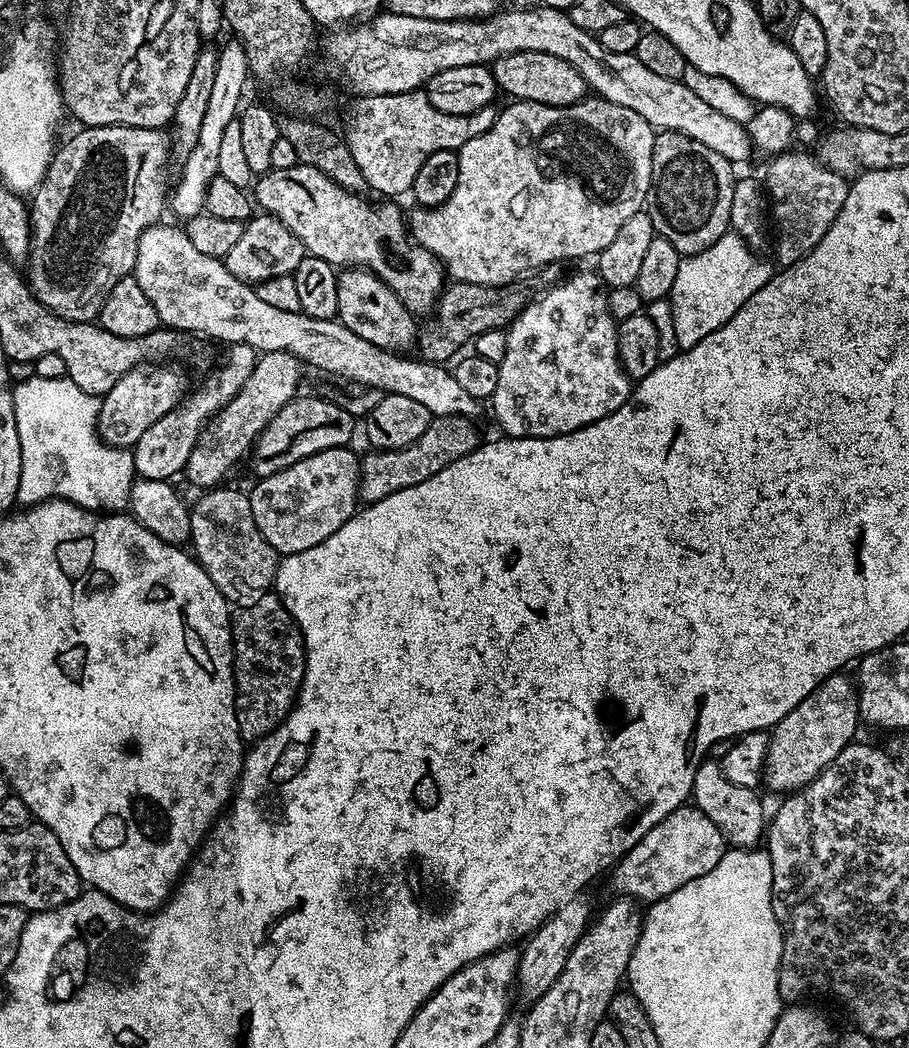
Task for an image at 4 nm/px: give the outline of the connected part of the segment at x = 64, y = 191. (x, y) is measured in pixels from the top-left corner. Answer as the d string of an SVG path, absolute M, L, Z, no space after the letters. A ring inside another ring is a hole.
M107 124L101 128L89 128L87 126L79 129L77 136L69 138L65 144L57 147L48 173L44 181L36 187L36 191L30 196L30 219L32 222L32 250L28 253L26 261L26 279L29 288L54 314L58 314L67 320L74 322L92 322L99 317L102 306L106 302L106 294L114 290L114 286L122 278L133 275L136 270L136 259L138 258L138 242L147 228L152 227L161 219L160 216L166 212L166 197L170 192L170 180L168 184L168 160L170 161L170 136L167 131L158 128L127 128L121 124Z

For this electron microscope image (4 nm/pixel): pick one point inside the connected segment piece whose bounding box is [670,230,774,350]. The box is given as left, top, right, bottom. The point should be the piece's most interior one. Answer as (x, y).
(710, 287)

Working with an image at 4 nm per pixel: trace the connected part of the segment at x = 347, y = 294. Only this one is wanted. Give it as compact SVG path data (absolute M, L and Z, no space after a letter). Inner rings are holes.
M345 268L336 277L338 282L338 310L337 317L358 338L366 338L366 342L374 342L374 346L385 348L387 352L397 354L408 350L418 340L417 317L409 308L378 278L373 272L364 268Z

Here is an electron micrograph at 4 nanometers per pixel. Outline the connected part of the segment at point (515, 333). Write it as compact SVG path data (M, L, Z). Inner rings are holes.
M595 271L576 272L556 284L545 296L533 299L506 331L506 358L498 370L498 390L490 401L505 437L561 436L606 418L632 393L633 381L624 373L618 354L616 321L610 314L606 285Z

